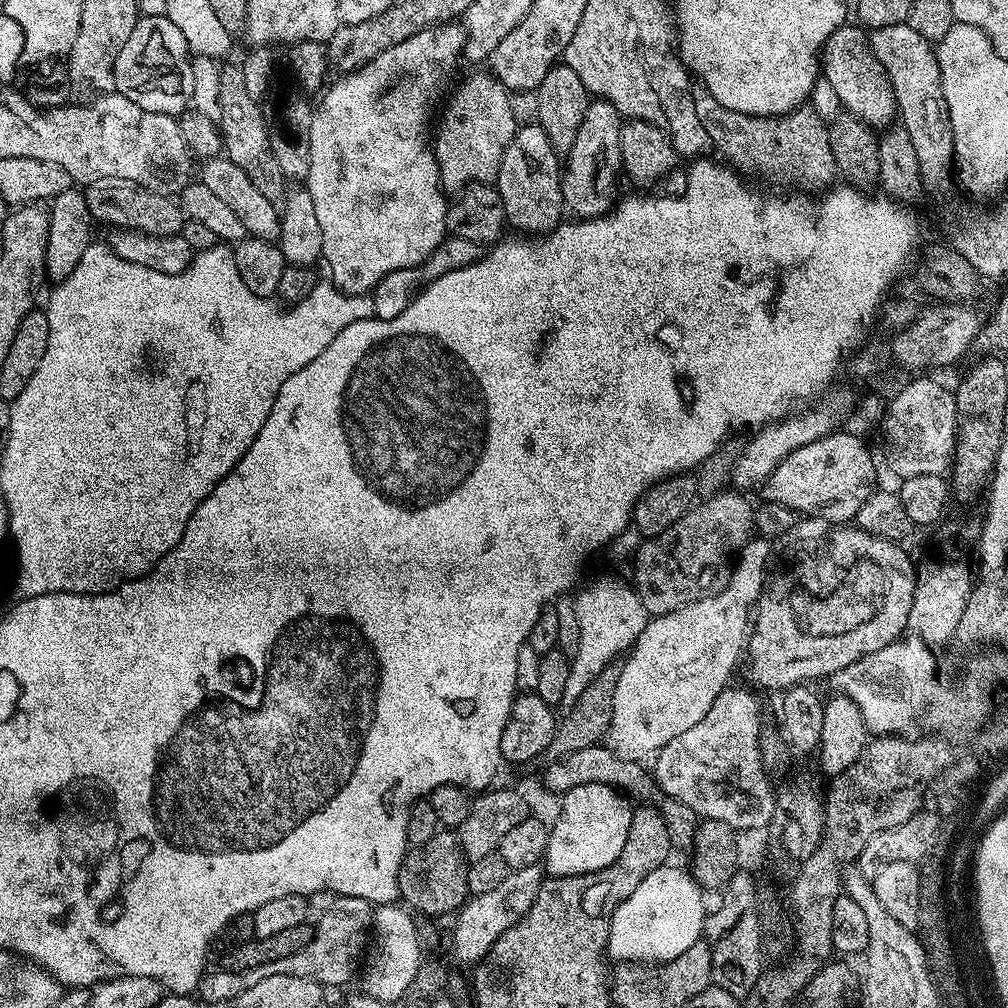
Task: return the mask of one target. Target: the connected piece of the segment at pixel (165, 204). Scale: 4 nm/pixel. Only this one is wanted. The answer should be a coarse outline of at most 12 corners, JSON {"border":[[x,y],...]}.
{"border":[[122,178],[84,193],[95,223],[174,236],[184,227],[173,197]]}

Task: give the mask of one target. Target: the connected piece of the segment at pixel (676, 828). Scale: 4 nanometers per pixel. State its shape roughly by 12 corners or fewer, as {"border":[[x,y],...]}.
{"border":[[603,743],[551,761],[550,791],[607,784],[662,814],[673,849],[698,827],[686,802],[663,792],[641,761]]}

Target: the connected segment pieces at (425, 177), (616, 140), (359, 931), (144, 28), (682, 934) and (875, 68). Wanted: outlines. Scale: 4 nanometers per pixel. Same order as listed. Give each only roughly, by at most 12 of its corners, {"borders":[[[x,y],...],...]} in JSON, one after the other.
{"borders":[[[424,28],[315,105],[306,187],[348,296],[418,268],[449,201]],[[593,99],[560,174],[573,217],[621,195],[620,113]],[[336,896],[312,940],[241,972],[203,977],[205,1005],[290,974],[321,986],[357,975],[372,931],[366,898]],[[144,16],[118,50],[115,91],[179,117],[194,94],[186,38]],[[685,869],[646,874],[614,910],[613,961],[678,958],[703,937]],[[845,22],[822,49],[841,109],[873,130],[897,119],[896,94],[869,33]]]}

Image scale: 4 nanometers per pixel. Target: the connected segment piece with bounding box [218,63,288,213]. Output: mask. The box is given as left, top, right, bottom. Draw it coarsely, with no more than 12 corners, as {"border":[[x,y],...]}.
{"border":[[239,63],[220,69],[222,152],[283,212],[288,188]]}

